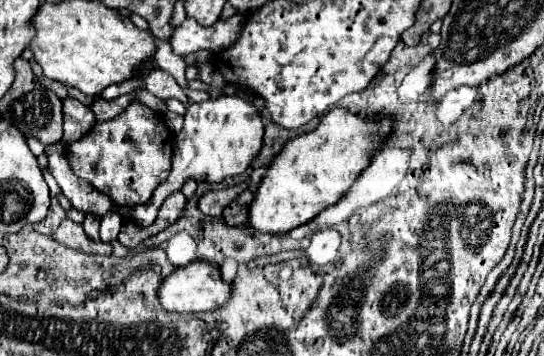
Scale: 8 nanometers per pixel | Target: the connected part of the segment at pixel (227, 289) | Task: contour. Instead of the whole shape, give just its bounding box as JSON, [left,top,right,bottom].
[157,261,231,313]

